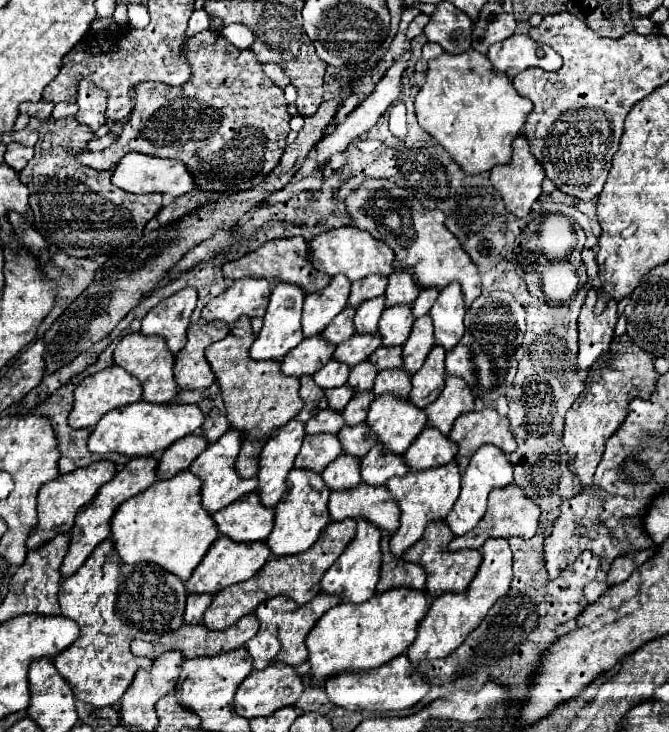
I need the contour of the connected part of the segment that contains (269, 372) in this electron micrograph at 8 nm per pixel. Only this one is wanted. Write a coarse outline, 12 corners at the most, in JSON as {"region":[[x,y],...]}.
{"region":[[250,320],[232,326],[206,358],[232,428],[236,462],[258,474],[274,430],[302,410],[300,378],[276,360],[250,360]]}

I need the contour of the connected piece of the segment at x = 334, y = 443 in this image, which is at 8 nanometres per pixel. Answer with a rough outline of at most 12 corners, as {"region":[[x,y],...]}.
{"region":[[338,434],[306,436],[296,468],[322,472],[342,454]]}

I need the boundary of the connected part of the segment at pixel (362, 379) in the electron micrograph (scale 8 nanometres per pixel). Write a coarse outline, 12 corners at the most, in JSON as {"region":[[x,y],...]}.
{"region":[[370,362],[352,368],[348,384],[356,392],[372,390],[378,370]]}

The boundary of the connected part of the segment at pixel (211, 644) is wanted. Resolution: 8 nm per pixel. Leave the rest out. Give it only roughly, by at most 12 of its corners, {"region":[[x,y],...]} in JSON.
{"region":[[256,614],[228,630],[184,624],[158,642],[132,642],[136,656],[156,660],[166,650],[184,658],[242,648],[258,632]]}

